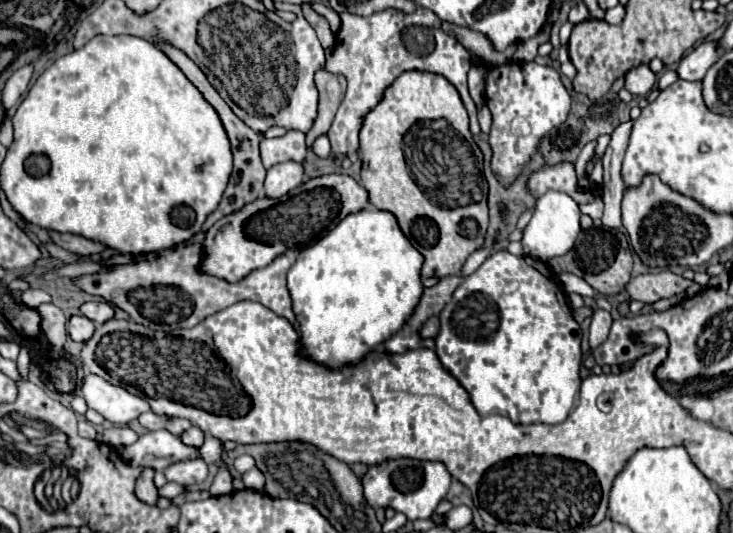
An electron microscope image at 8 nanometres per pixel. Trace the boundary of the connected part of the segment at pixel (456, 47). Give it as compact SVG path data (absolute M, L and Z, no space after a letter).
M418 7L414 13L406 15L402 11L386 9L382 13L374 13L370 17L358 17L354 13L342 13L342 27L334 41L334 53L326 59L326 71L334 75L344 75L348 81L346 95L336 111L334 123L328 131L332 153L334 155L350 155L358 151L358 127L362 127L362 115L378 103L386 85L390 85L402 71L418 69L444 75L460 93L468 115L470 129L476 137L480 133L480 125L476 121L476 105L468 93L468 71L472 67L472 55L450 35L440 29L440 19L434 11L426 11Z

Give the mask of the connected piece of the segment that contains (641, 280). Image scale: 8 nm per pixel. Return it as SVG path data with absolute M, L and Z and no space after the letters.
M660 271L660 273L648 273L648 275L638 275L630 279L624 291L628 293L630 299L652 305L660 299L684 293L690 285L694 285L694 281L674 275L672 271Z

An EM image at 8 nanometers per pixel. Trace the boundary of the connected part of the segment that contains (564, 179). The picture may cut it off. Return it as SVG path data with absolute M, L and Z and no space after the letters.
M562 161L558 165L544 165L538 171L534 171L528 177L526 183L528 191L534 197L542 197L546 191L562 191L566 195L570 195L576 203L592 203L602 195L600 187L594 189L578 189L578 179L576 179L576 171L574 171L574 163L570 161Z

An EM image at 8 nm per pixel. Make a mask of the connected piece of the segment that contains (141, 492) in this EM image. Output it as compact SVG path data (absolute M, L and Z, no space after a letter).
M144 469L136 481L136 497L148 505L156 505L158 501L158 489L154 487L154 471L152 469Z

